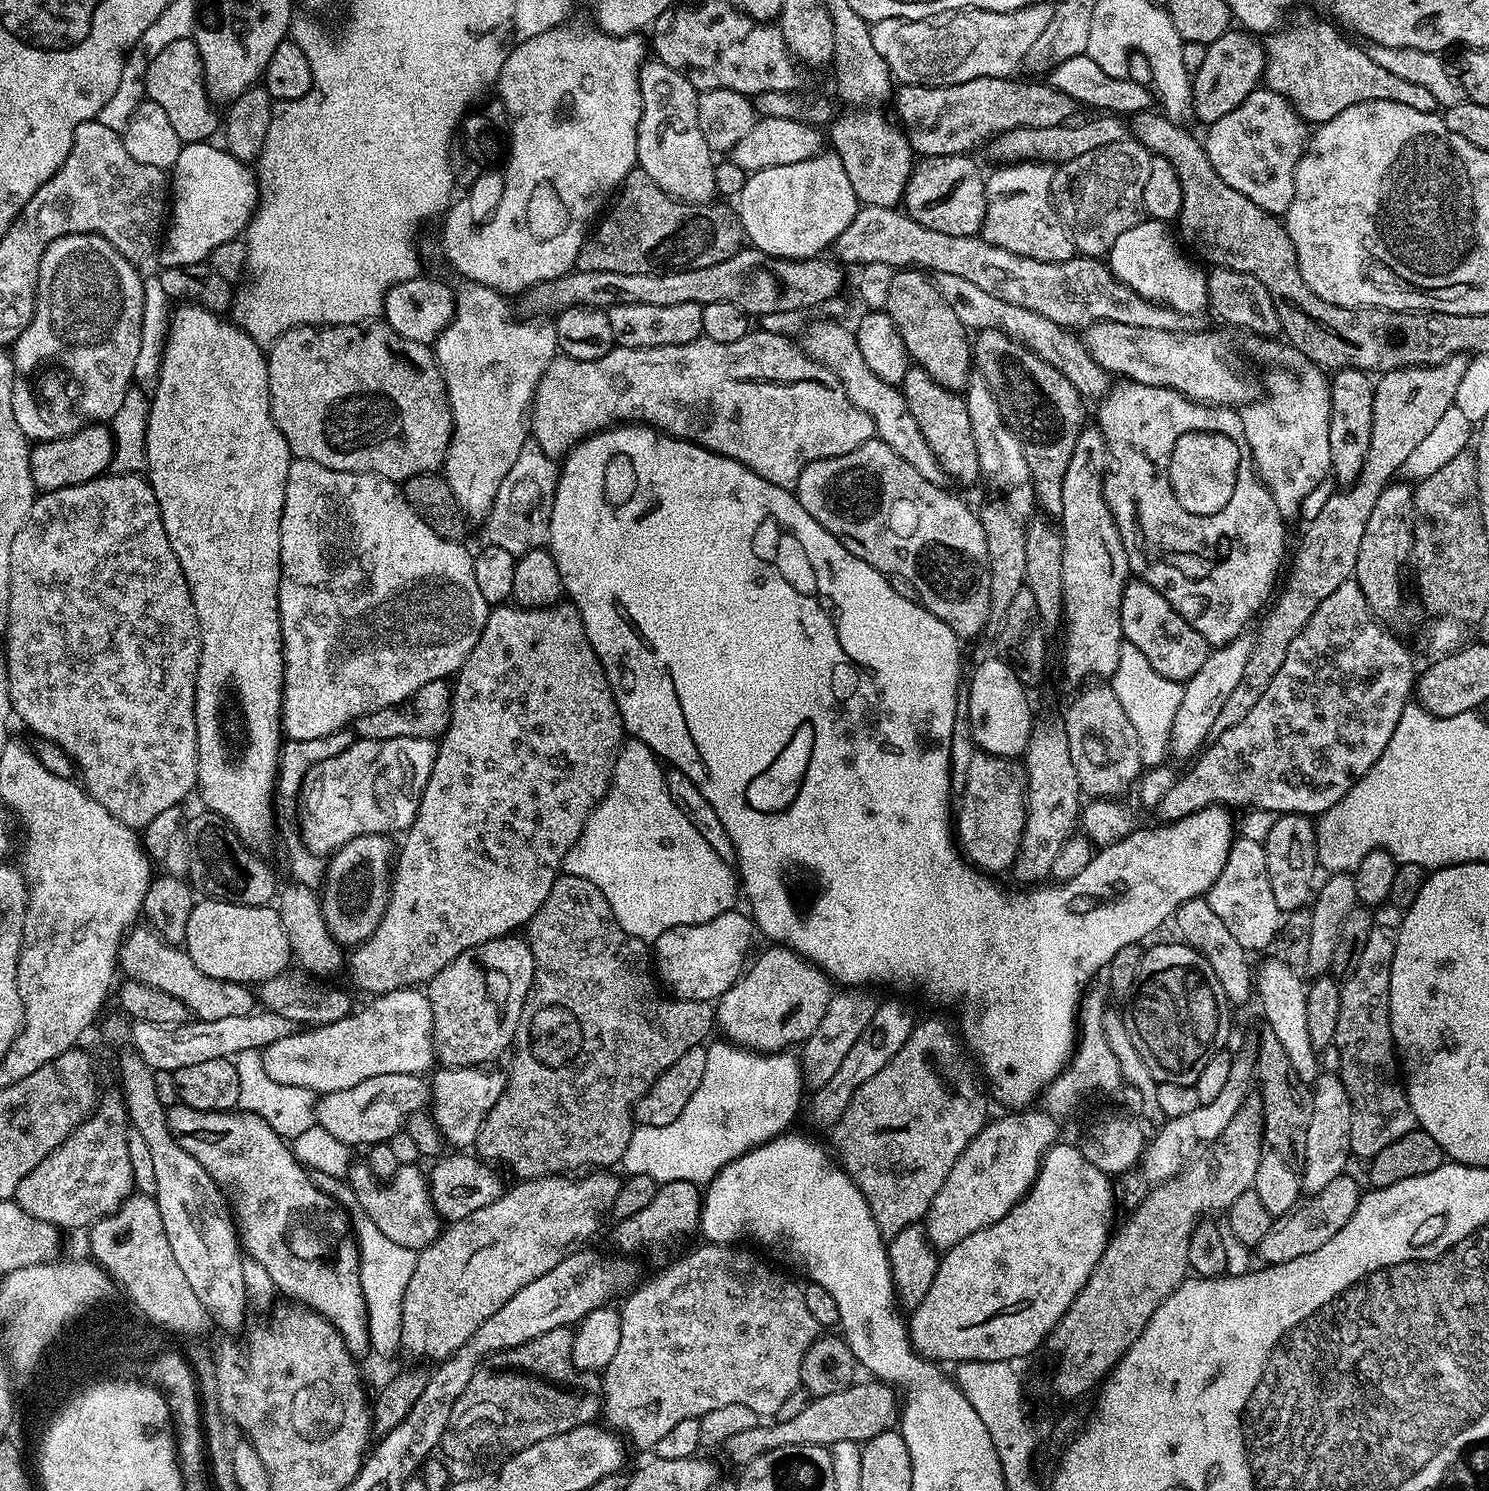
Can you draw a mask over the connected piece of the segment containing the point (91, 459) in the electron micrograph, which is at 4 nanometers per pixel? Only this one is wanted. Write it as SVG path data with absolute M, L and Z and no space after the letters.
M100 422L90 424L66 439L37 443L29 454L33 482L40 492L53 492L66 486L90 482L95 476L105 475L111 469L115 445L111 431Z

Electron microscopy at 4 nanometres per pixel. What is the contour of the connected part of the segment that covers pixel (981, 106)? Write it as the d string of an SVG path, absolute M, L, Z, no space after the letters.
M999 76L998 78L974 78L970 82L958 82L946 86L930 86L929 84L901 83L895 89L896 112L900 115L899 127L904 129L904 137L910 142L913 153L917 157L936 155L965 155L975 153L976 147L987 145L1001 132L1009 132L1015 128L1045 128L1065 123L1078 111L1076 101L1071 100L1062 90L1053 88L1051 83L1031 84L1028 80L1016 80Z

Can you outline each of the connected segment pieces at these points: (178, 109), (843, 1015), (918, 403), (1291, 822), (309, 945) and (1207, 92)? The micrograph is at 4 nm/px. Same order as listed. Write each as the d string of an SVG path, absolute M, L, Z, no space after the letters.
M195 39L179 40L170 42L166 50L162 50L148 64L148 69L144 71L144 96L147 99L158 102L162 110L166 110L166 118L174 125L174 130L178 134L181 145L188 143L198 143L200 141L211 141L215 132L216 135L222 128L221 113L216 113L213 101L208 99L208 91L204 85L204 71L202 70L202 58L196 45Z
M840 990L835 993L826 1006L826 1014L822 1014L822 1022L818 1022L814 1034L806 1038L798 1052L800 1061L800 1073L804 1075L804 1087L808 1090L815 1090L826 1086L831 1076L838 1071L838 1065L846 1058L850 1046L858 1042L862 1030L874 1018L878 1007L878 1000L871 996L868 990Z
M909 367L902 385L906 398L906 406L910 406L910 414L914 414L922 436L934 450L938 462L942 466L945 477L957 480L960 484L972 484L981 479L978 466L978 450L974 447L974 430L970 430L970 414L966 410L966 399L959 392L952 392L946 386L934 382L926 370Z
M1277 815L1274 826L1270 826L1270 834L1266 834L1262 843L1270 870L1270 890L1274 890L1274 902L1278 902L1281 913L1296 912L1303 904L1305 907L1314 895L1312 879L1318 873L1315 823L1307 816Z
M295 882L281 887L278 892L278 911L282 930L286 930L286 942L290 942L292 960L309 977L332 976L336 971L343 969L346 964L345 949L330 934L326 920L322 918L322 906L317 889L302 886Z
M1229 30L1222 34L1213 44L1207 45L1203 49L1204 57L1200 60L1200 65L1195 65L1192 77L1192 116L1200 119L1204 126L1218 122L1218 118L1230 114L1237 106L1242 106L1250 93L1255 92L1258 85L1264 79L1264 58L1266 48L1260 44L1255 35L1247 30Z

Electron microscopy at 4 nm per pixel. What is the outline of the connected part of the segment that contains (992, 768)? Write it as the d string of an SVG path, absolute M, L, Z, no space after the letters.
M978 750L970 762L970 774L966 778L966 790L959 801L958 812L959 808L958 844L963 855L985 874L1007 873L1016 863L1016 856L1020 852L1020 843L1026 822L1026 810L1028 809L1026 777L1023 767L1011 759L1002 756L990 756L987 752Z

